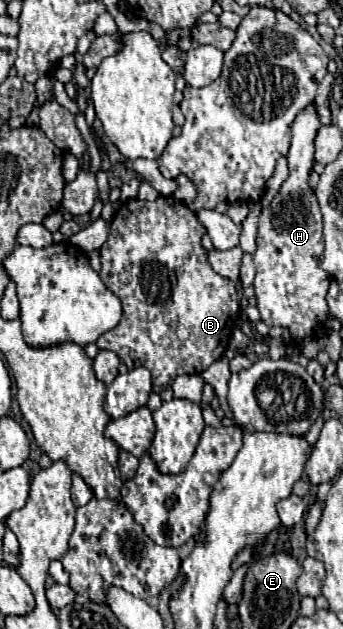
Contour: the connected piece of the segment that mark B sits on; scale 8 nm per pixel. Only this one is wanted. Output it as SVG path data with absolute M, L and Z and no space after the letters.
M159 196L157 200L153 202L143 202L143 200L131 200L131 202L125 202L121 204L121 208L115 212L113 216L113 222L111 222L111 230L109 230L109 238L107 242L101 246L101 280L105 282L105 286L119 296L119 300L123 302L123 320L109 332L105 332L103 336L99 336L99 340L95 342L101 350L111 350L115 352L121 362L132 370L137 366L145 366L147 370L151 370L151 376L153 376L153 384L155 386L171 386L173 380L181 374L201 374L205 372L215 360L219 360L225 350L227 350L227 344L229 344L229 338L233 334L233 328L235 328L235 322L239 318L239 296L237 296L237 286L231 282L231 280L225 280L223 276L219 276L211 266L209 266L209 260L207 260L207 250L201 246L201 238L205 234L205 226L201 226L201 222L197 222L197 216L187 208L185 202L181 200L175 200L173 196Z

